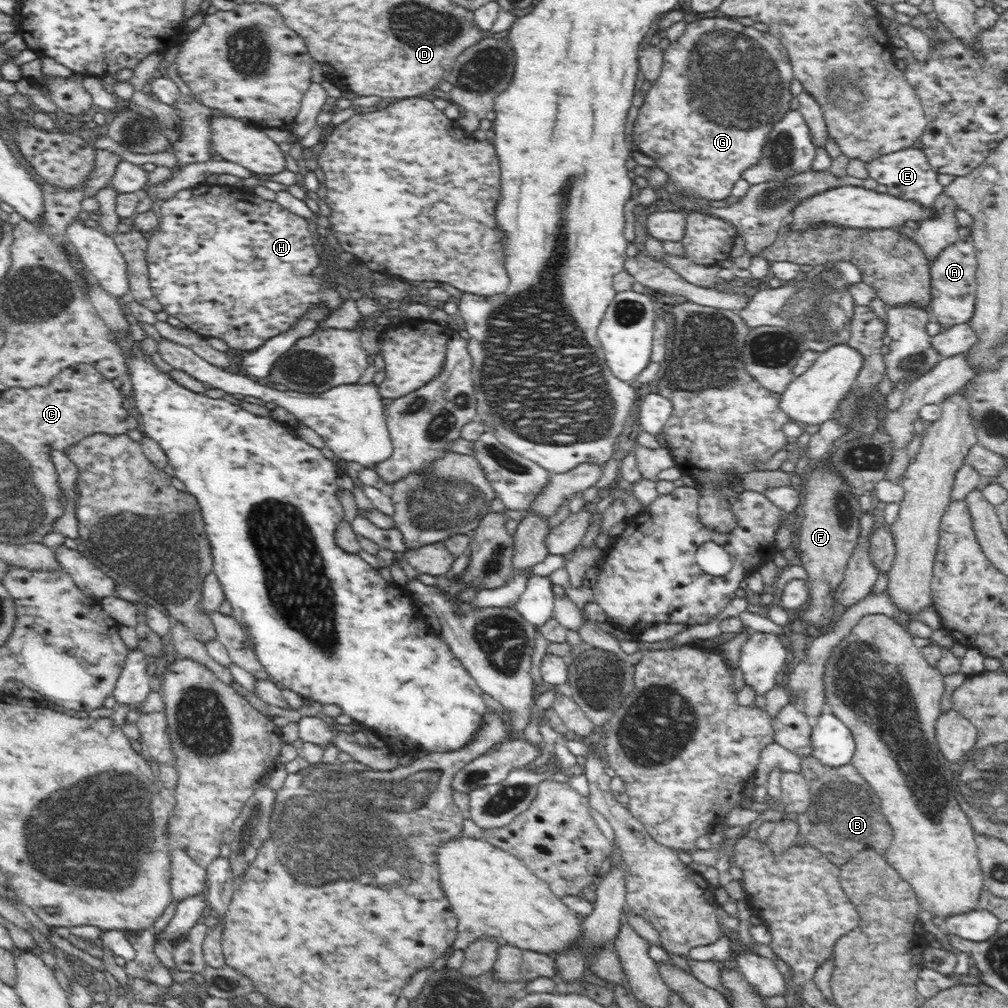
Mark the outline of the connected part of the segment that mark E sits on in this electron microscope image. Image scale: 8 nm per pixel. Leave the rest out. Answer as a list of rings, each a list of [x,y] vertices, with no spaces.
[[[908,147],[865,163],[872,180],[884,184],[887,193],[902,200],[913,200],[922,206],[932,206],[935,198],[943,193],[943,186],[938,182],[937,172],[930,166],[928,157],[922,149]]]

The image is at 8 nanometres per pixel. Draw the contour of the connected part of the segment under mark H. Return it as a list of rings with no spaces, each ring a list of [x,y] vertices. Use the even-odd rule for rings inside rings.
[[[204,182],[192,189],[176,192],[168,200],[156,203],[155,208],[159,217],[159,225],[154,232],[147,235],[148,246],[146,251],[149,283],[152,287],[152,292],[167,314],[179,318],[186,324],[188,329],[198,333],[200,336],[206,339],[211,336],[222,338],[230,348],[246,352],[253,351],[262,346],[269,338],[286,332],[290,326],[300,320],[300,316],[308,308],[318,306],[318,304],[325,304],[329,310],[334,311],[342,304],[342,296],[338,293],[336,287],[328,287],[322,277],[312,275],[312,270],[318,268],[319,260],[318,253],[316,253],[313,245],[316,238],[307,229],[310,228],[308,222],[305,218],[280,206],[276,201],[268,201],[260,196],[252,196],[252,194],[241,194],[240,189],[230,186],[210,185]]]

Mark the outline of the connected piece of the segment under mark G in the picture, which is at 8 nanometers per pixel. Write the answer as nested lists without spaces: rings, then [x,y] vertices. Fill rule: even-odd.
[[[718,16],[716,18],[702,18],[702,20],[687,24],[683,36],[672,41],[663,51],[663,59],[660,76],[652,83],[652,88],[644,99],[644,104],[639,108],[637,119],[634,121],[633,143],[639,152],[652,157],[657,166],[668,174],[676,185],[677,194],[704,198],[709,204],[723,205],[729,203],[733,199],[731,190],[734,183],[741,178],[749,166],[761,161],[762,147],[765,146],[765,140],[770,129],[774,128],[774,124],[790,110],[789,102],[793,98],[790,86],[794,73],[787,50],[781,40],[778,40],[770,32],[758,32],[753,27],[743,26],[736,22],[734,17]]]

